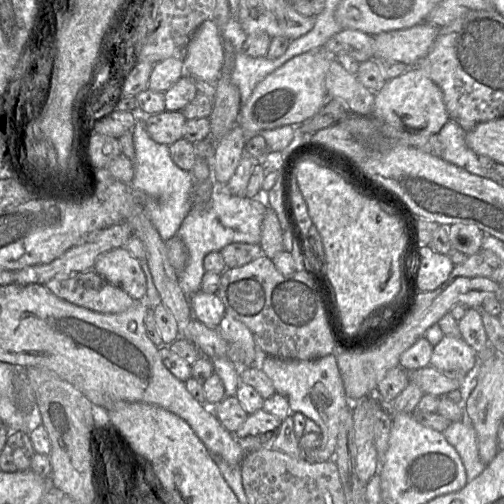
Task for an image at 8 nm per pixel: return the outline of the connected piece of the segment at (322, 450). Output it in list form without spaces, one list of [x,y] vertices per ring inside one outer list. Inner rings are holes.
[[[336,354],[312,360],[260,356],[259,367],[272,381],[276,393],[287,399],[290,409],[289,415],[300,412],[305,418],[311,419],[319,426],[321,443],[317,448],[303,449],[306,454],[317,458],[317,462],[334,459],[339,426],[342,421],[342,410],[348,408],[349,405],[337,366]]]

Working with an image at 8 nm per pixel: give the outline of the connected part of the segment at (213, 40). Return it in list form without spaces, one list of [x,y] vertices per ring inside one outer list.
[[[207,19],[195,30],[184,51],[185,73],[216,84],[223,60],[221,30]]]

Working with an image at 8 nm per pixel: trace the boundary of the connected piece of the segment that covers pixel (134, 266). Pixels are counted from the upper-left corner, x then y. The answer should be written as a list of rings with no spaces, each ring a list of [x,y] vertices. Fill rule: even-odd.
[[[125,247],[113,249],[101,256],[94,265],[94,270],[111,284],[123,289],[133,300],[141,300],[147,293],[146,275],[140,260]]]

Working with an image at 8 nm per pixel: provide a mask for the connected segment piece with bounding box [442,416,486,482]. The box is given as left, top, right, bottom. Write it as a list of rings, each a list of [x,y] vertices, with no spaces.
[[[466,419],[451,424],[442,432],[461,457],[467,474],[467,482],[471,482],[485,469],[477,445],[476,431],[470,421]]]

